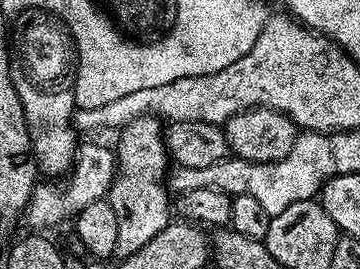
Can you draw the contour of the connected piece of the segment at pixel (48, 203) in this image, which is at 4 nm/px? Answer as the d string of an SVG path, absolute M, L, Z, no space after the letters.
M79 144L74 154L74 163L61 178L59 185L53 185L53 180L46 179L35 184L30 201L26 204L24 221L31 225L34 231L50 231L53 225L61 221L77 218L80 210L88 207L88 203L101 201L110 192L110 185L114 181L116 172L116 153L113 148L105 149L102 145Z

